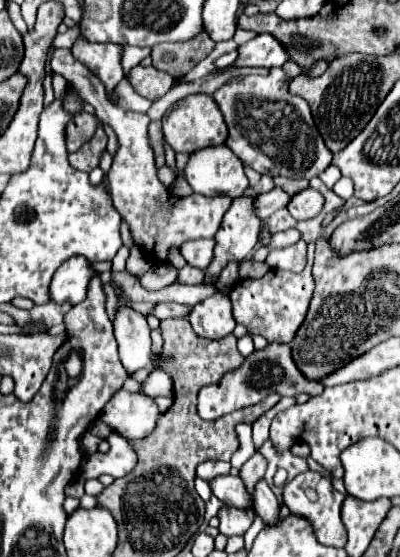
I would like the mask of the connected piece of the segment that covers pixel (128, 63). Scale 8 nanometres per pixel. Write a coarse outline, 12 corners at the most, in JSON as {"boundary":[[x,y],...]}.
{"boundary":[[121,45],[121,67],[129,71],[149,55],[149,49]]}

